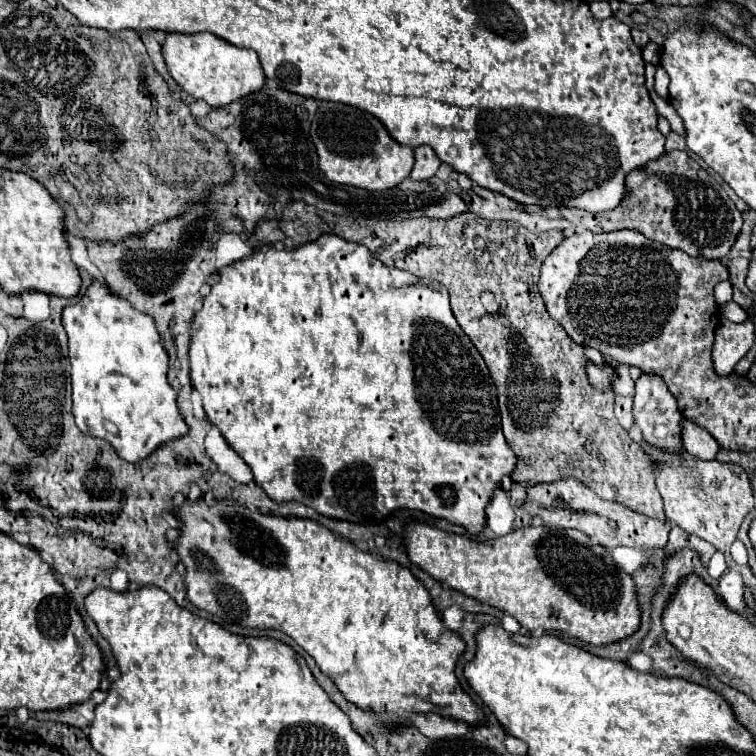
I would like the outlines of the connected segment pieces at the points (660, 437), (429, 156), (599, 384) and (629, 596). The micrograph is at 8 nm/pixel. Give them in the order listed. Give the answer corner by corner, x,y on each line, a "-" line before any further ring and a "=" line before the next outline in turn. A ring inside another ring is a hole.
641,373
641,377
635,381
635,399
633,399
633,415
635,415
635,425
643,431
643,437
649,445
657,445
669,451
681,449
681,413
677,407
675,397
663,383
659,375
653,373
=
427,145
417,147
415,149
415,165
413,165
413,171
411,171
409,177
413,181
427,181
427,179
431,179
437,173
439,165
441,165
441,161
433,153
431,147
427,147
=
587,361
585,369
587,369
587,379
591,381
591,385
593,385
595,389
599,389
599,391
609,391
609,389
611,389
613,377
615,377
613,365
609,365
609,363
597,365
597,363
=
411,523
405,533
405,543
409,559
427,571
435,581
443,581
467,597
509,613
529,631
563,631
581,643
609,645
633,635
641,627
641,609
631,575
615,565
603,545
591,541
591,537
575,529
523,527
505,537
493,539
491,545
483,545
463,535
451,535
429,525

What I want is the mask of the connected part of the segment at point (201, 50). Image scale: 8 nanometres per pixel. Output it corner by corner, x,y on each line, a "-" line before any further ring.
169,33
163,45
163,57
177,85
195,99
207,101
213,109
239,101
247,93
255,93
265,87
265,73
259,65
259,55
249,49
239,49
211,33

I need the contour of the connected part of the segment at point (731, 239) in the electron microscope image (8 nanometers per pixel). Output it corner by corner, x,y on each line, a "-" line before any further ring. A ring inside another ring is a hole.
669,151
657,161
649,161
645,169
629,173
627,189
629,195
619,203
617,209
607,213
587,213
583,209
559,211
567,221
585,225
585,229
593,233
633,229
651,241
681,249
691,257
705,259
725,257
741,231
741,211
727,197
723,187
685,151

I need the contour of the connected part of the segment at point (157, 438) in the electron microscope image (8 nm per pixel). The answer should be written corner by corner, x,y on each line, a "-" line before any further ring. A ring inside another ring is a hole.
93,281
81,303
63,309
63,327
69,337
73,417
83,433
105,439
115,453
129,463
147,459
159,445
177,441
189,433
189,427
179,413
177,391
167,381
169,355
155,329
155,321
149,315
135,311
129,301
113,295
99,281

